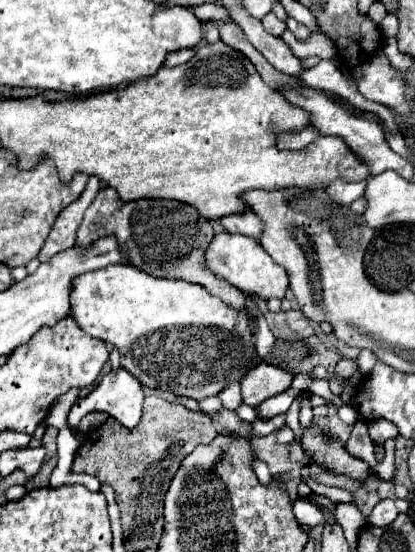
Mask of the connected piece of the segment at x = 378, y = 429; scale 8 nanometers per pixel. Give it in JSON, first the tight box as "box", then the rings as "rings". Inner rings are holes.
{"box":[367,420,399,446],"rings":[[[376,420],[367,424],[368,432],[372,440],[375,440],[379,446],[383,446],[389,438],[395,438],[399,435],[398,429],[386,420]]]}

